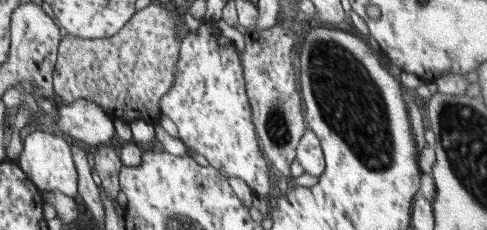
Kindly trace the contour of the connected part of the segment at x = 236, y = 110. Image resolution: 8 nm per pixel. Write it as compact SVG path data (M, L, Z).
M211 19L203 20L196 32L189 32L181 42L180 58L177 63L175 83L161 98L162 115L167 116L177 127L178 138L192 153L203 155L209 166L227 177L239 177L255 194L271 196L276 191L276 174L272 171L260 146L252 109L246 90L246 81L240 54L233 44L219 45L220 32Z

